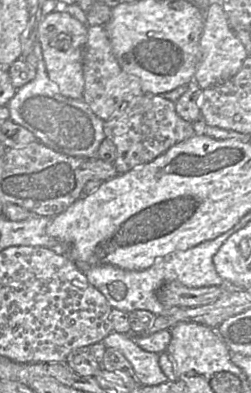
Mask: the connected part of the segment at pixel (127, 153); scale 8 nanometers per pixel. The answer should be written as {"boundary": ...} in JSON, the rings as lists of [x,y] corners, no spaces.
{"boundary":[[[144,94],[130,111],[105,121],[103,129],[106,137],[116,146],[113,165],[119,175],[153,161],[172,146],[194,135],[193,123],[178,115],[175,102],[152,94]]]}

